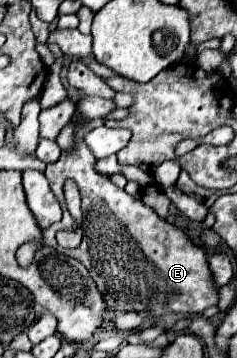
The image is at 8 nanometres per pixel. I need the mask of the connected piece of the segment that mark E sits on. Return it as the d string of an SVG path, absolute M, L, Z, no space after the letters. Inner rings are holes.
M75 134L73 136L73 148L63 150L61 158L55 164L47 164L47 180L61 202L61 188L67 178L75 180L81 198L83 198L83 212L85 212L85 236L81 246L73 250L65 250L67 256L73 256L81 260L95 280L97 288L105 296L107 306L113 306L115 310L127 312L127 310L151 310L151 312L203 312L211 306L217 306L219 302L219 288L213 280L207 254L203 248L191 244L191 240L185 236L185 232L167 220L161 220L149 206L145 206L137 196L129 196L125 190L117 188L109 174L101 174L95 170L95 156L89 152L85 140Z

